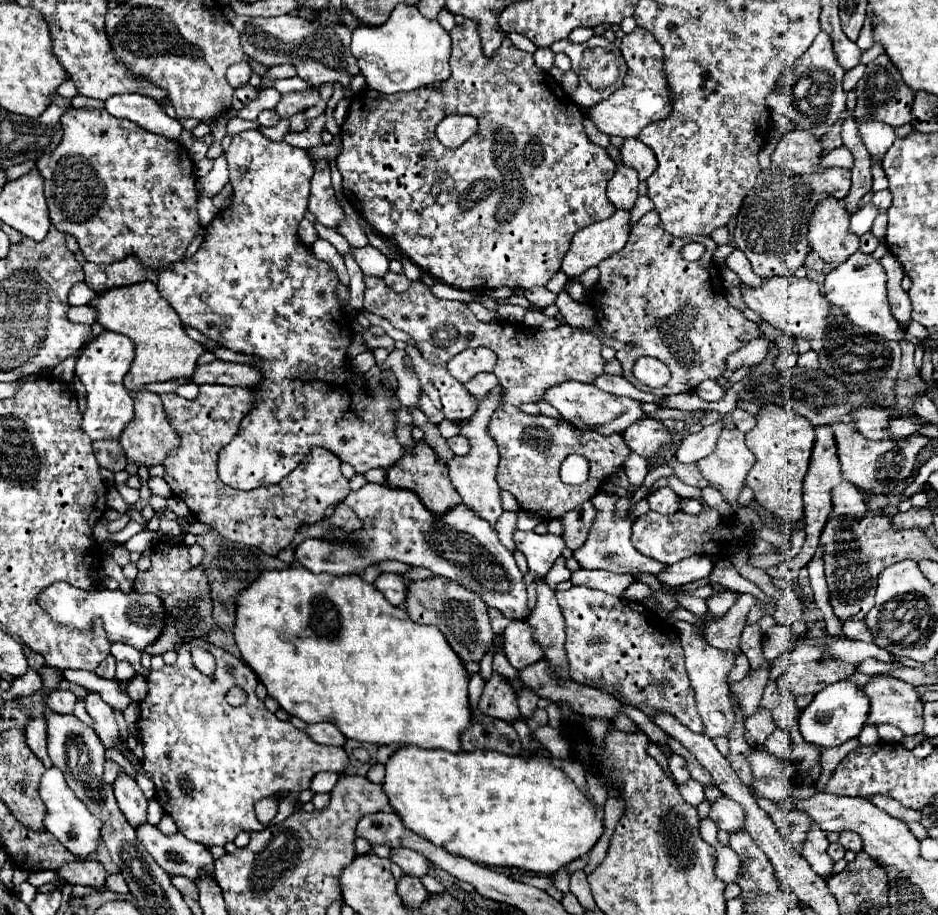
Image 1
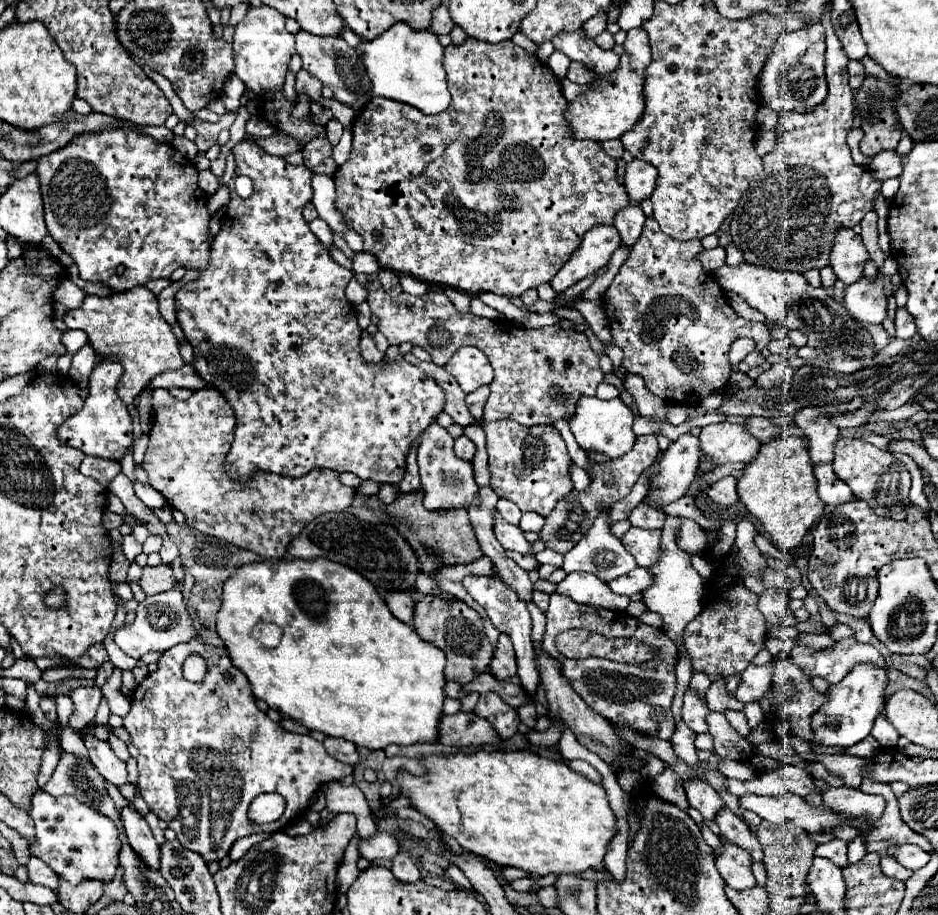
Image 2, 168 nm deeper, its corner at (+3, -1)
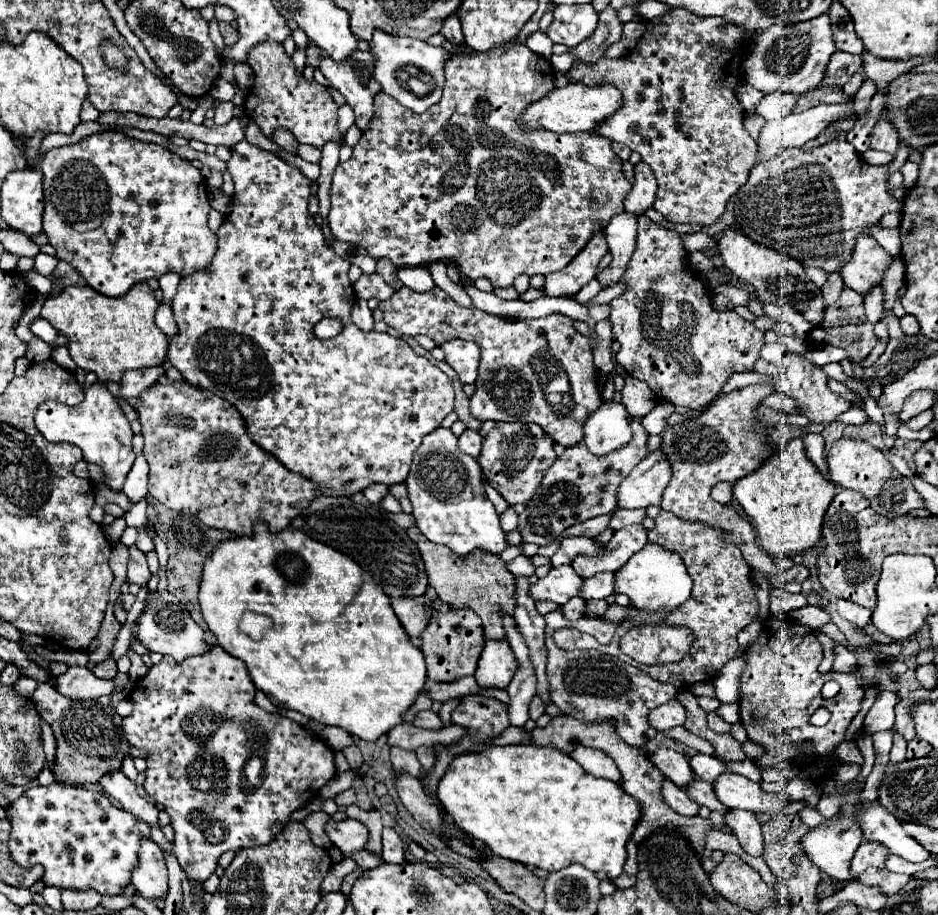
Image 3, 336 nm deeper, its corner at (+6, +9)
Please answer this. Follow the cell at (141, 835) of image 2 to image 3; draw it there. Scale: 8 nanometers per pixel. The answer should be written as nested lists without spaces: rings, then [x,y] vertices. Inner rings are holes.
[[[142,837],[140,863],[136,865],[136,871],[132,871],[132,885],[146,899],[162,897],[168,891],[164,855],[150,837]]]

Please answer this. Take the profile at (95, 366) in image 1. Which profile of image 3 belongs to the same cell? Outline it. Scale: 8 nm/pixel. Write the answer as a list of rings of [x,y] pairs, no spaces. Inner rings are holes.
[[[96,381],[86,389],[84,401],[76,407],[68,407],[58,401],[46,401],[36,411],[36,427],[48,441],[68,441],[82,449],[84,459],[96,463],[106,473],[106,485],[114,491],[122,491],[124,479],[136,459],[132,451],[132,427],[124,411],[118,405],[118,399],[106,389],[104,383]]]

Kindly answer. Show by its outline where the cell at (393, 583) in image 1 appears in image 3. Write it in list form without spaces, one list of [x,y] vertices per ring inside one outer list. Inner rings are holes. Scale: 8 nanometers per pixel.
[[[428,589],[426,595],[422,597],[400,597],[400,599],[392,599],[392,609],[396,613],[396,617],[400,619],[400,623],[404,625],[406,633],[410,635],[412,641],[420,639],[422,629],[428,623],[426,617],[426,601],[432,599],[434,591]]]

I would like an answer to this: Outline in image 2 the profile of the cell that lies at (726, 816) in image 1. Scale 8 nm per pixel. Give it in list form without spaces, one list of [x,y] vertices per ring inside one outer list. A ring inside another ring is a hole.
[[[685,779],[683,781],[689,805],[693,809],[697,809],[705,819],[713,819],[715,811],[719,811],[723,807],[723,801],[719,797],[719,793],[715,793],[715,789],[705,783],[703,779]]]

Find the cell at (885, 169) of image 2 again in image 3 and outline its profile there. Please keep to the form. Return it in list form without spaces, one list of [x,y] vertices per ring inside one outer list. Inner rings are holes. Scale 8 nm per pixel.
[[[906,161],[906,163],[900,167],[900,171],[902,171],[902,175],[904,175],[904,185],[906,185],[906,187],[912,187],[912,185],[916,183],[916,179],[918,179],[918,165],[912,163],[912,161]]]

